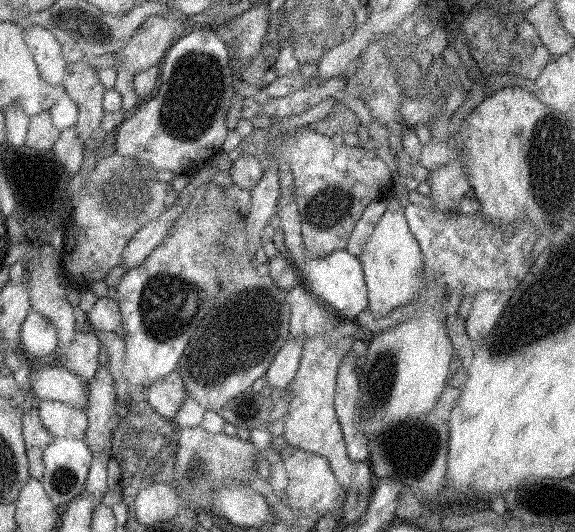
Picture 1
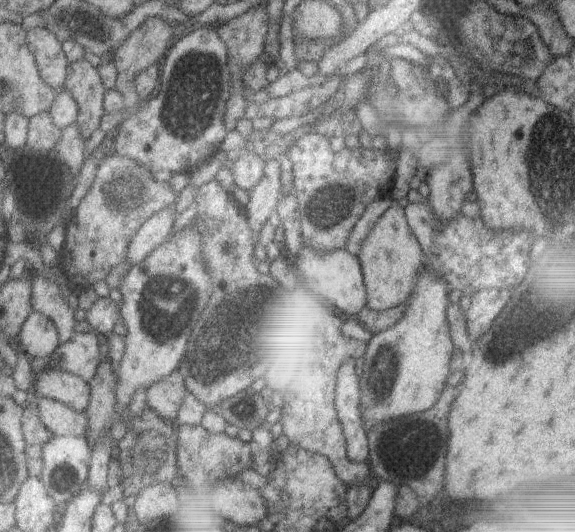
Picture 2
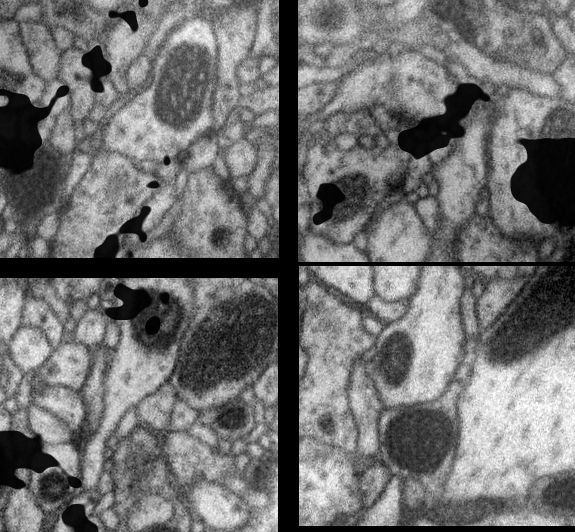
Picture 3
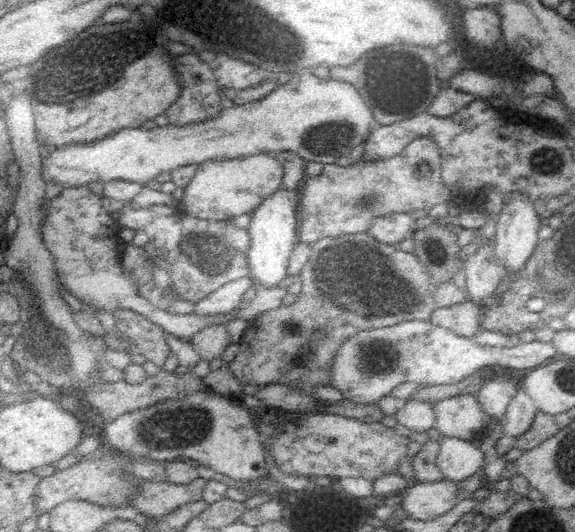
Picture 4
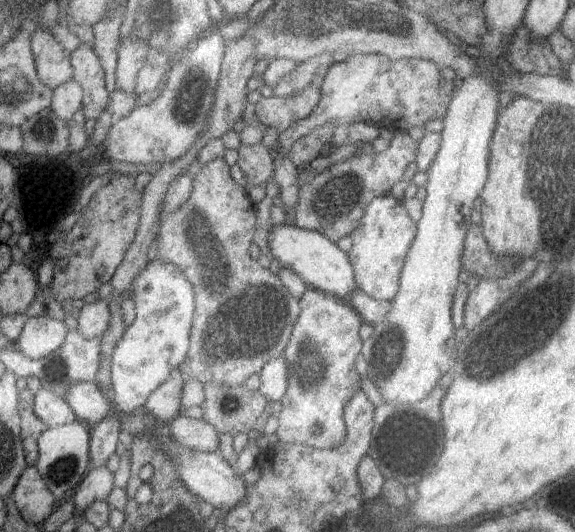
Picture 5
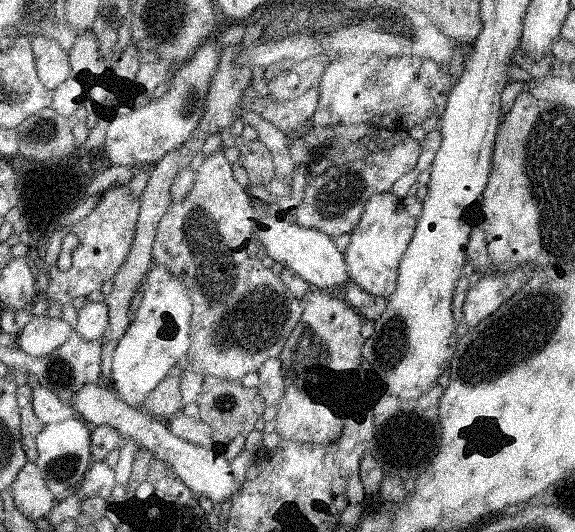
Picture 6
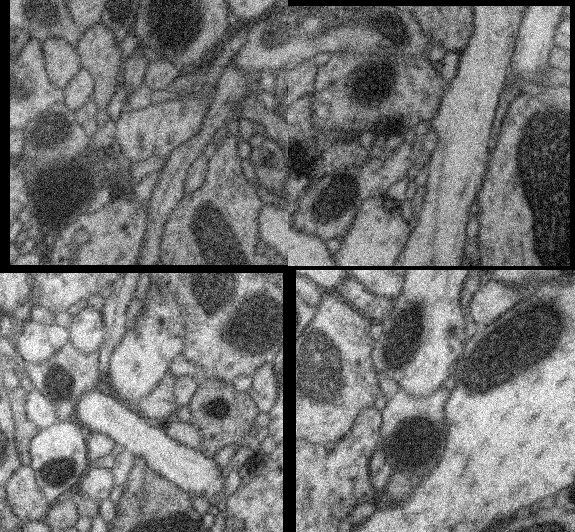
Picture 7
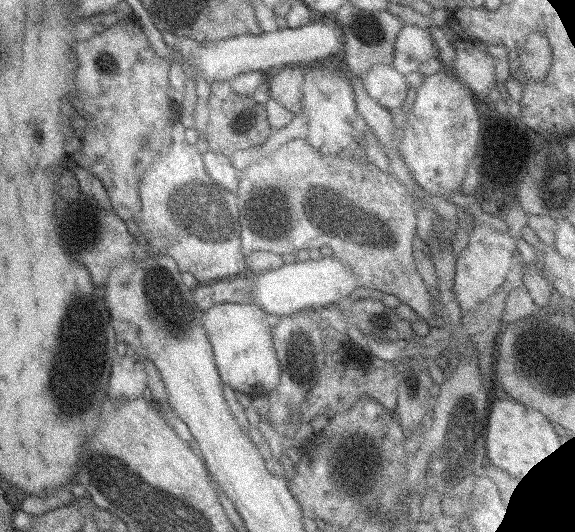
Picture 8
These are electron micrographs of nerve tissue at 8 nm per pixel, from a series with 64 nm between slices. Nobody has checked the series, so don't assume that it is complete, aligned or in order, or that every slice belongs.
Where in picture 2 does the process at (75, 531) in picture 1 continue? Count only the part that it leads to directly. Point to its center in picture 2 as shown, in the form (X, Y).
(74, 531)

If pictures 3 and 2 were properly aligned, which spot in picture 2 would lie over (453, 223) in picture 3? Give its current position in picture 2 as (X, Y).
(443, 227)

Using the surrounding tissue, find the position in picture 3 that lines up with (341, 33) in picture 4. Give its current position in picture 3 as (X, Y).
(485, 409)

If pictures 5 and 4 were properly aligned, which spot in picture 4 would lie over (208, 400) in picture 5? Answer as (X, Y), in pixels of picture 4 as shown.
(443, 280)

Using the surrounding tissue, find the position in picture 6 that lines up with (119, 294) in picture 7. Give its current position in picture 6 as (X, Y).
(124, 287)

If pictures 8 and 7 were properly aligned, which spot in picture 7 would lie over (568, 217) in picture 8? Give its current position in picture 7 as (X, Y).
(62, 103)

